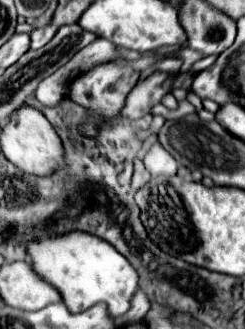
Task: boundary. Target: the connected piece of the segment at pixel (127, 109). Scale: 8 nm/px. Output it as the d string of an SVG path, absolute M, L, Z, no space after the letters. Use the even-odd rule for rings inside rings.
M154 71L148 79L142 79L128 95L126 105L120 111L122 119L140 119L146 113L150 113L152 105L158 105L160 99L172 91L172 81L168 73L162 71ZM164 81L166 81L166 91L164 91Z

